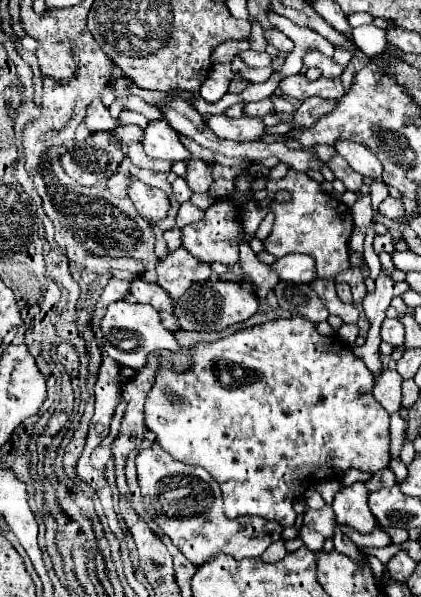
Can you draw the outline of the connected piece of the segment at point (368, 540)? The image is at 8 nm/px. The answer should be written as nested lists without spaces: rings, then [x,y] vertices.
[[[338,525],[338,527],[358,547],[386,547],[386,545],[392,543],[390,537],[382,529],[378,529],[378,527],[374,531],[370,531],[370,533],[360,533],[356,529],[350,529],[348,525]]]

